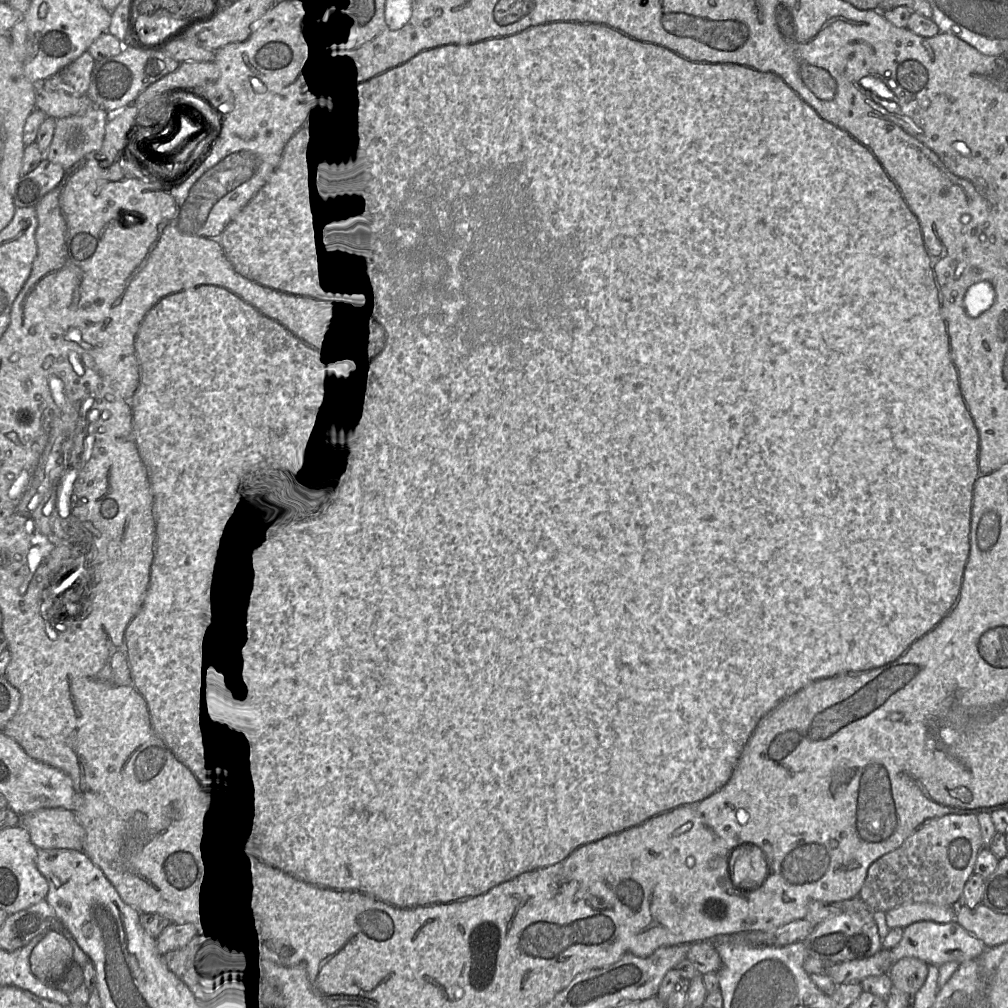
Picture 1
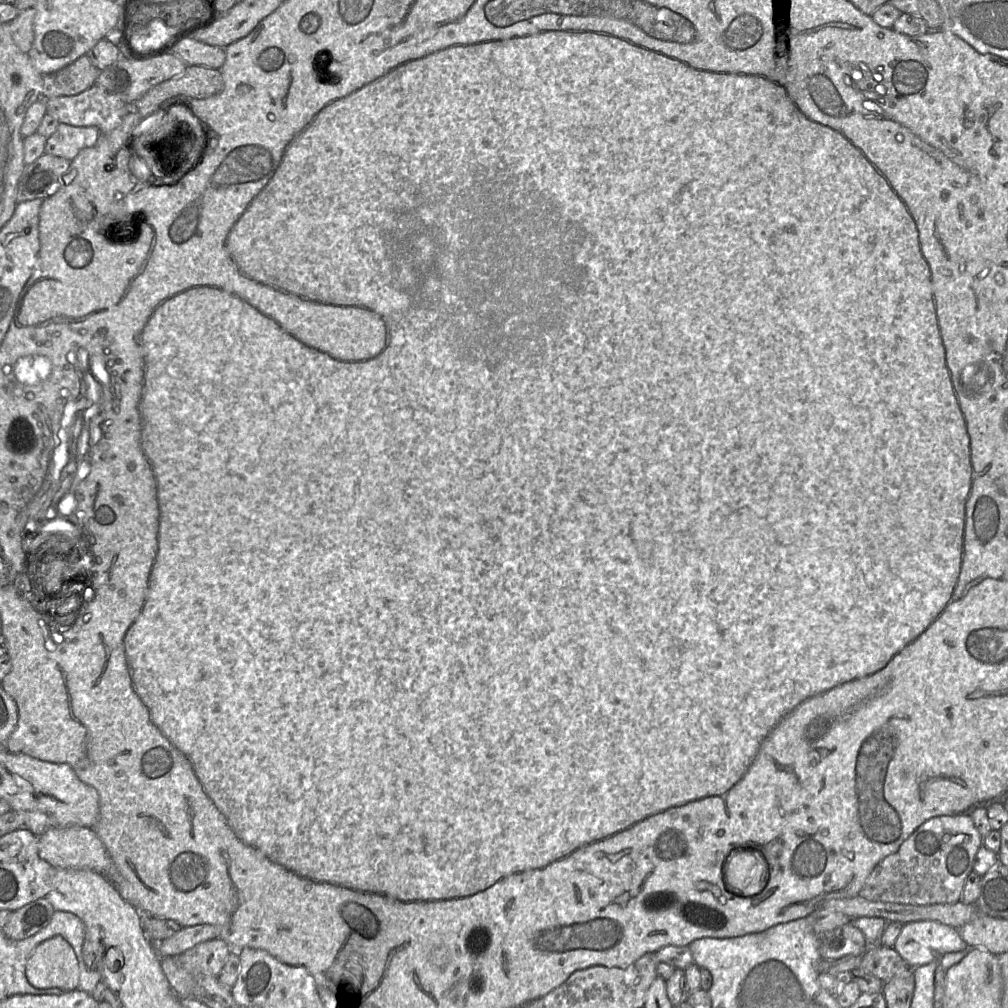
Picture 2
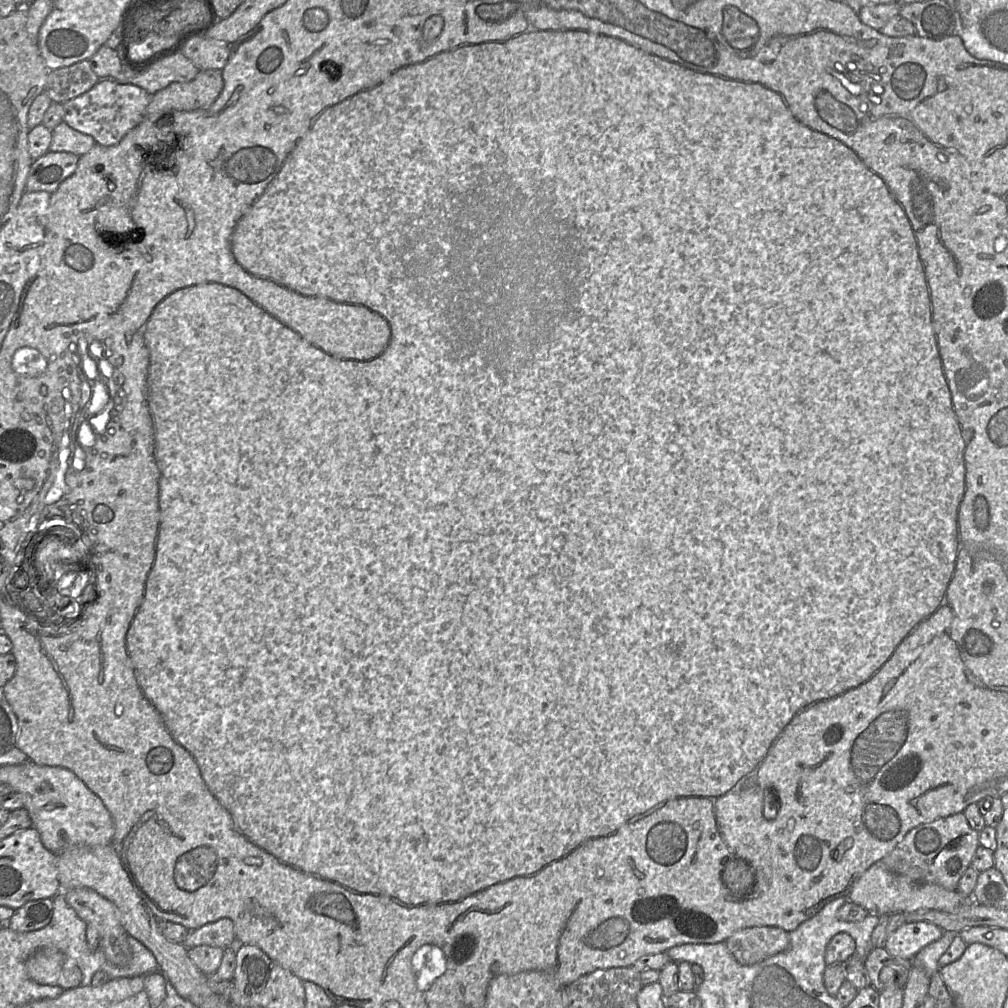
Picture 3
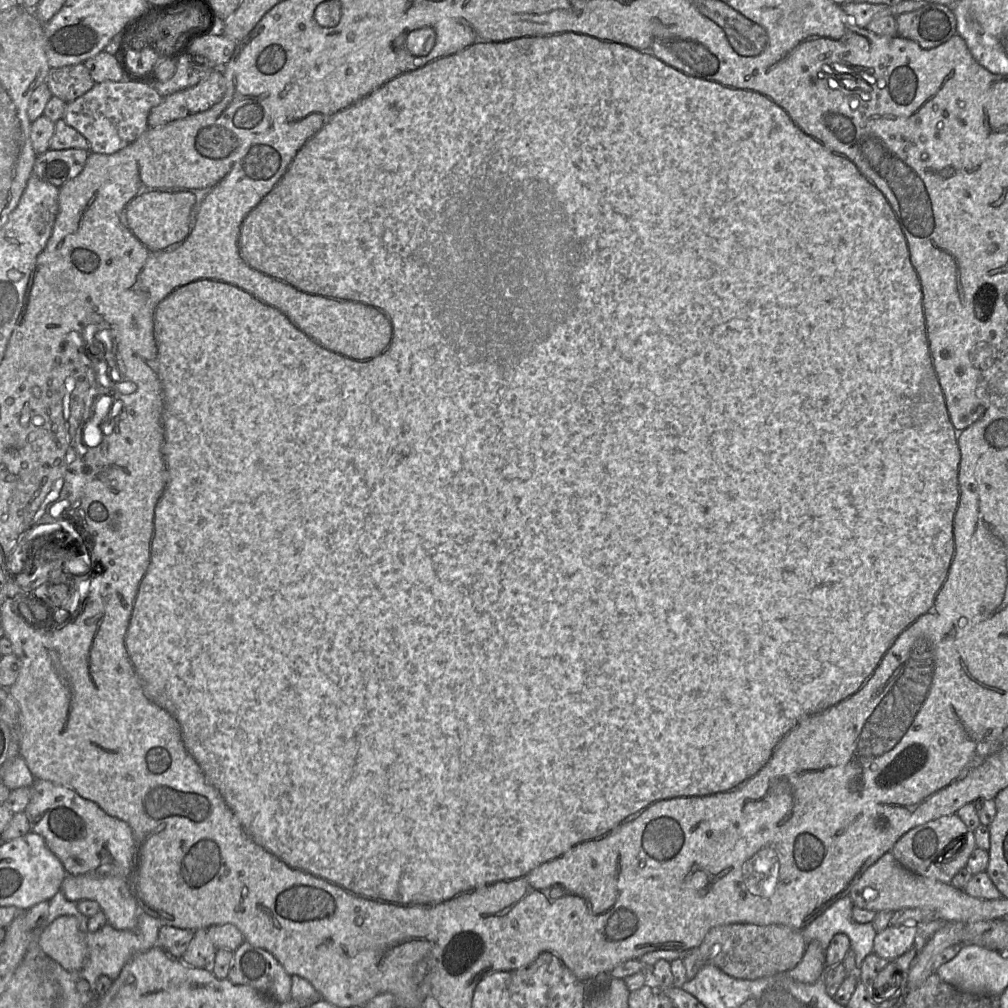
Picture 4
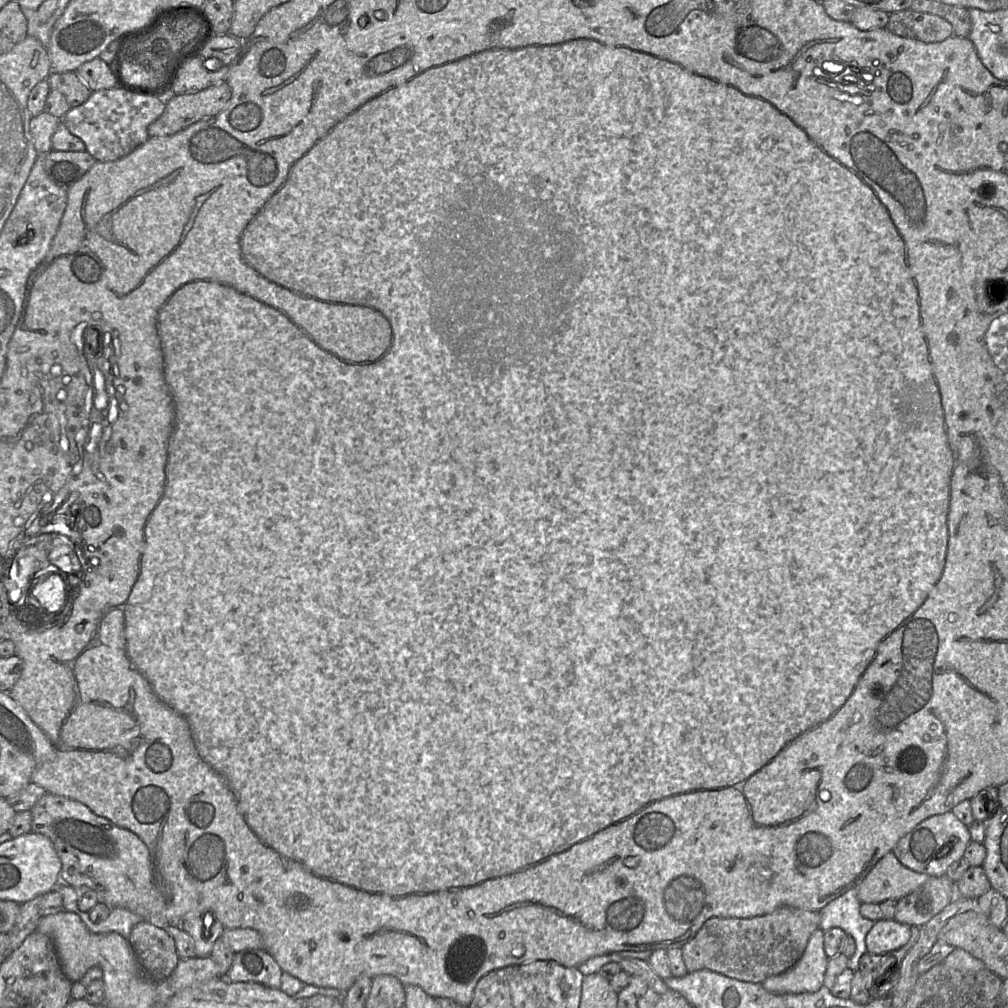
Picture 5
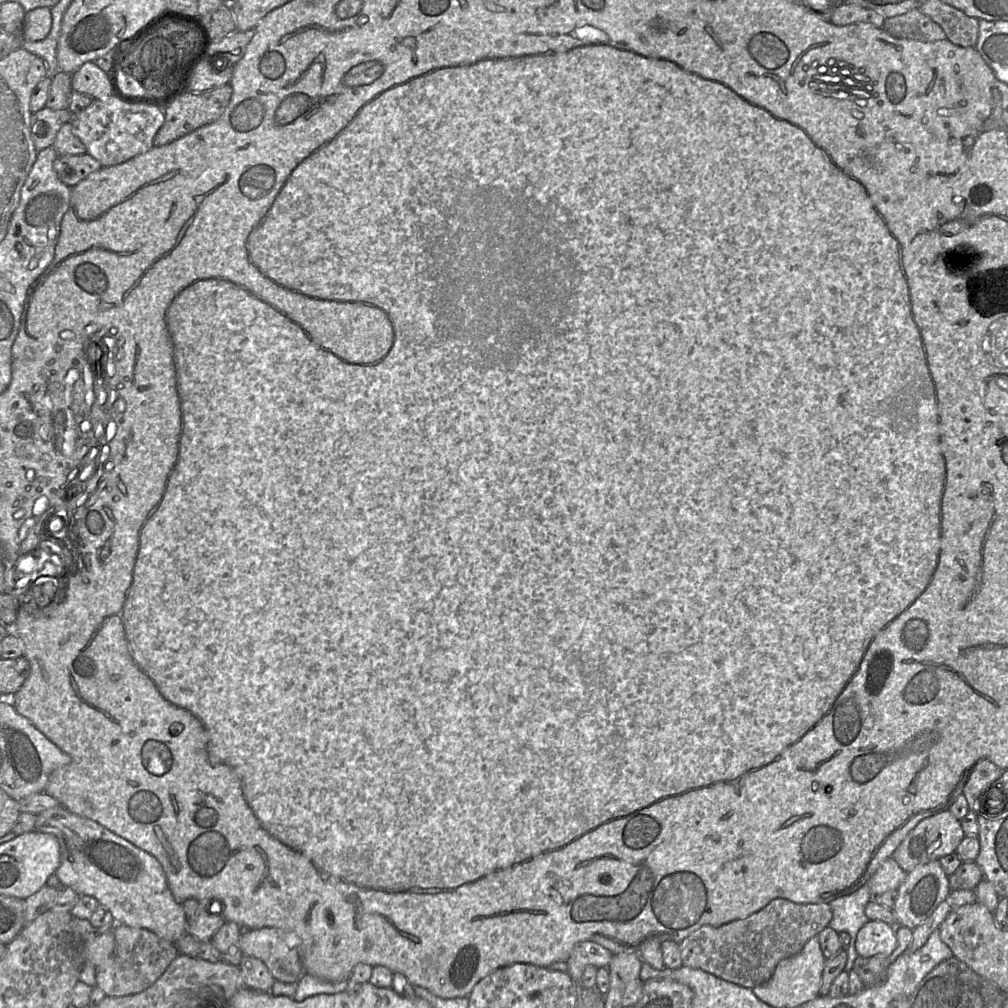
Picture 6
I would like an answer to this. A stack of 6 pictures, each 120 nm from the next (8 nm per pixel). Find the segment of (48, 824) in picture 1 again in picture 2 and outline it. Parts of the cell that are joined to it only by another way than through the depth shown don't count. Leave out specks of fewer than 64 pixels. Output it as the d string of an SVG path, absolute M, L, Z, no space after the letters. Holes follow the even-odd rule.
M80 826L50 828L38 839L40 857L54 868L87 869L104 875L112 882L112 878L114 878L113 862L94 828Z

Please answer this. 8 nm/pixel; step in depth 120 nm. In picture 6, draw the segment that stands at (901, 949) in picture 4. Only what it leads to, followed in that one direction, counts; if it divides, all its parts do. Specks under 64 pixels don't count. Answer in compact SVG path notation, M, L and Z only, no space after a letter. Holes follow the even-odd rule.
M868 921L858 931L856 951L861 957L889 956L897 946L896 925Z

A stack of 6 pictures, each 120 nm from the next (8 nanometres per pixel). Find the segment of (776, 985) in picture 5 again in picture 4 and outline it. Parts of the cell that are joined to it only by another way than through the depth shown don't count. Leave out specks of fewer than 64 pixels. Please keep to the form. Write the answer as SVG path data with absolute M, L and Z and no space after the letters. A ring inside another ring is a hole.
M816 940L806 945L805 952L799 963L786 973L793 980L812 984L821 977L826 966L826 951Z

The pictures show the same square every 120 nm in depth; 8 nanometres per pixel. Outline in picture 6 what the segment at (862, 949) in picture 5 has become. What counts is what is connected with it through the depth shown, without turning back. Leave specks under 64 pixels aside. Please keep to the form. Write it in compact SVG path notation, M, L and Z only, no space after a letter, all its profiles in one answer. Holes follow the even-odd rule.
M863 885L851 894L839 897L829 903L832 919L829 927L837 933L846 932L850 935L850 942L846 947L847 961L844 970L851 971L858 957L856 938L858 931L870 919L865 914L866 905L872 900L868 885Z

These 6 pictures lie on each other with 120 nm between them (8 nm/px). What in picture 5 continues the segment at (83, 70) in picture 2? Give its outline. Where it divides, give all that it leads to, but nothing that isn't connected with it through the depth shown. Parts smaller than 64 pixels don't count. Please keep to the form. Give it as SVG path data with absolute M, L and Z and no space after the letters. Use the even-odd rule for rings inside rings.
M52 71L46 79L51 90L59 91L65 96L70 108L82 105L91 96L92 90L81 79L77 71L65 73Z

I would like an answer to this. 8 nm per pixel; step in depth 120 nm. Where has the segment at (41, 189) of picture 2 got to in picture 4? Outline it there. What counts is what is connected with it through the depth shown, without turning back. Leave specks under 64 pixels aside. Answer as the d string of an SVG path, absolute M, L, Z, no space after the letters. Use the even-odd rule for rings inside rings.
M47 150L36 156L33 174L57 188L75 178L83 170L89 150Z

